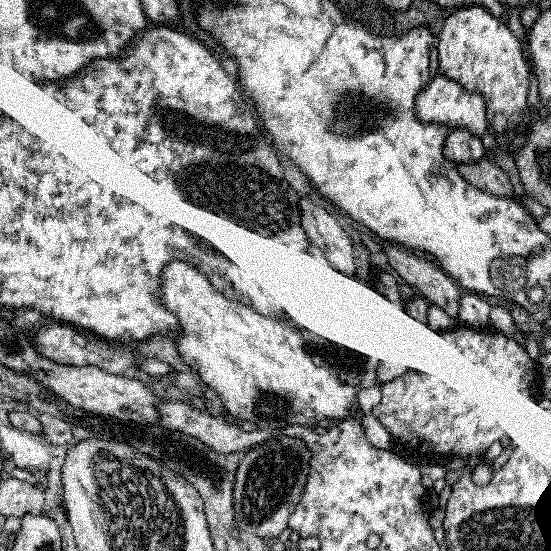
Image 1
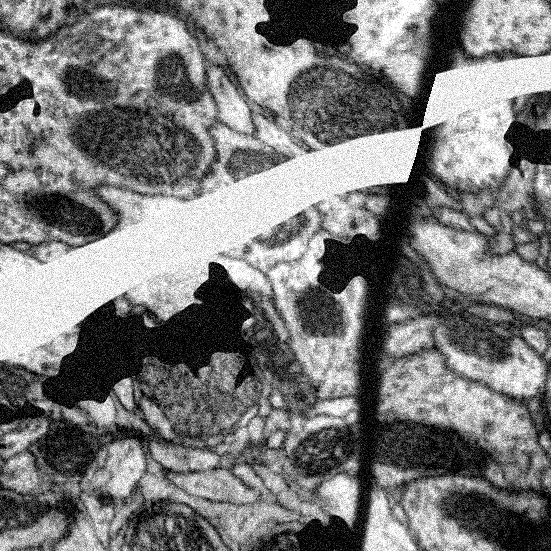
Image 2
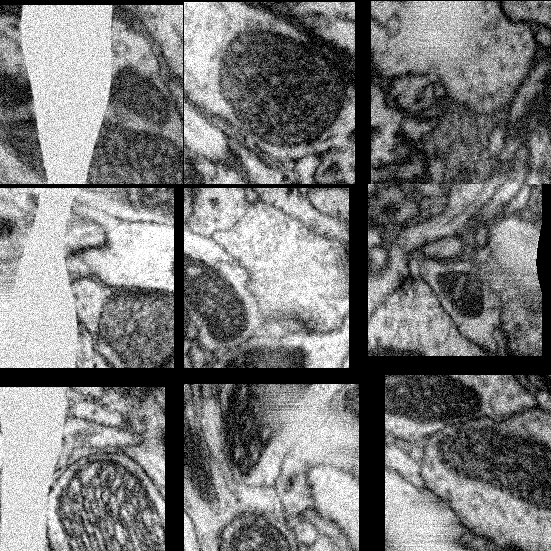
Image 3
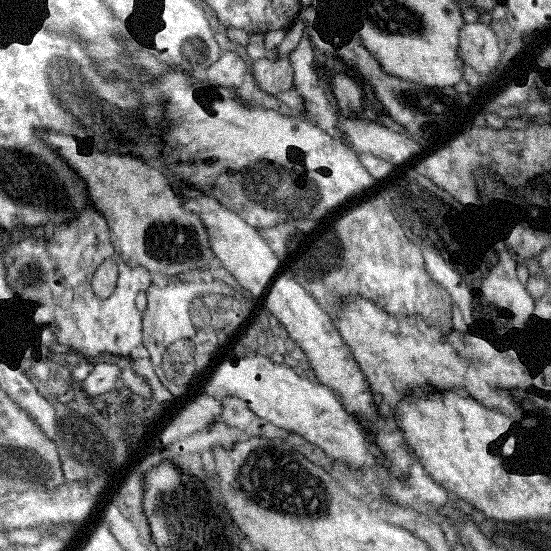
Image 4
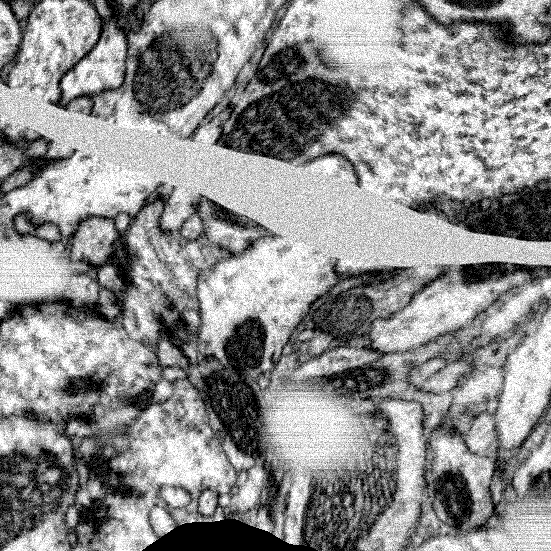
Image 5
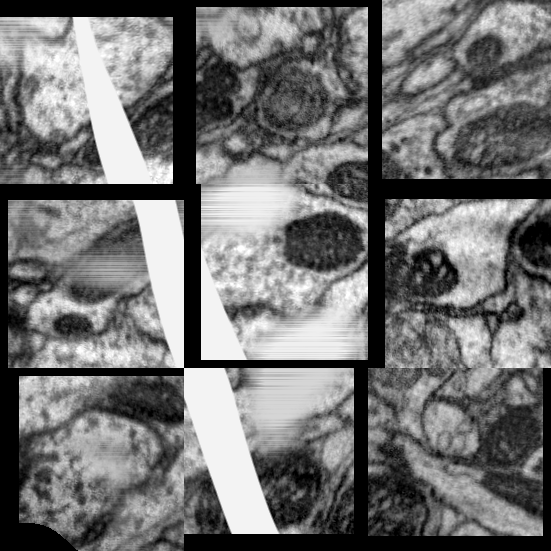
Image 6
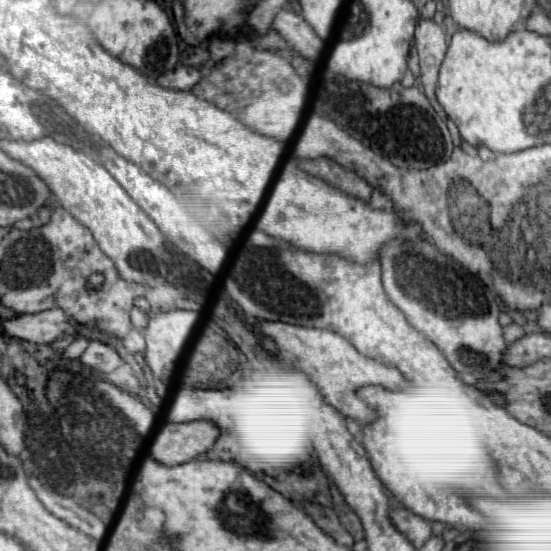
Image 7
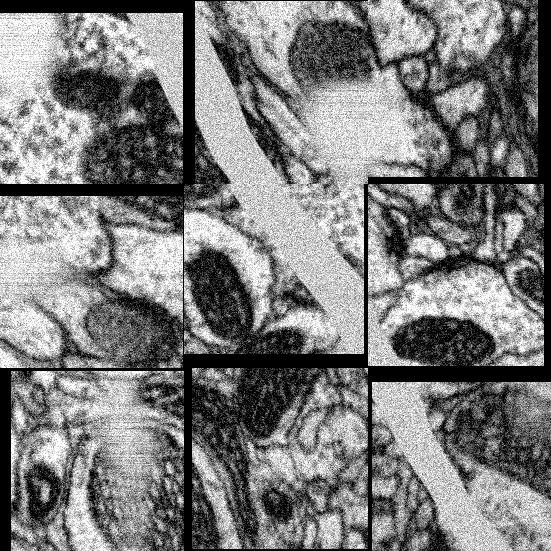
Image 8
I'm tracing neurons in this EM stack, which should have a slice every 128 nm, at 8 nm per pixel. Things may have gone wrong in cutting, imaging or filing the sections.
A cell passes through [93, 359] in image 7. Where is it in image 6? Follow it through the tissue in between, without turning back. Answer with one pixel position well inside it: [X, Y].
[514, 394]

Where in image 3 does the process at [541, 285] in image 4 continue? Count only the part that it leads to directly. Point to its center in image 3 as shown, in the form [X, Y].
[497, 282]

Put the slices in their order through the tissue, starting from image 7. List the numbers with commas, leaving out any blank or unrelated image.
7, 4, 6, 2, 3, 8, 5, 1

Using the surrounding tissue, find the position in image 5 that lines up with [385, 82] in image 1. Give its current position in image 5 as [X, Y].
[150, 45]

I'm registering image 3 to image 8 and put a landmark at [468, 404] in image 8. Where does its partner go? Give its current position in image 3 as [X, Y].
[446, 440]

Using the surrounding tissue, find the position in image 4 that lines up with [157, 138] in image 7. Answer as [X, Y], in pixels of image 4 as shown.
[188, 118]

